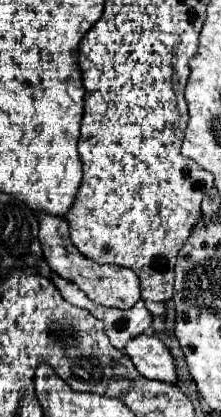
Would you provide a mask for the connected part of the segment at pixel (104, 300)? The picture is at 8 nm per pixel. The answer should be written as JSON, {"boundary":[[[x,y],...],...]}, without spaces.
{"boundary":[[[36,212],[36,216],[38,216],[38,224],[40,224],[38,240],[40,240],[40,246],[42,246],[42,254],[44,254],[46,262],[50,264],[50,268],[58,276],[74,282],[92,302],[96,302],[100,306],[128,310],[140,300],[140,280],[132,270],[120,268],[120,266],[96,264],[92,260],[82,258],[82,254],[74,248],[70,236],[68,236],[68,224],[66,224],[64,218],[50,216],[46,212]]]}

